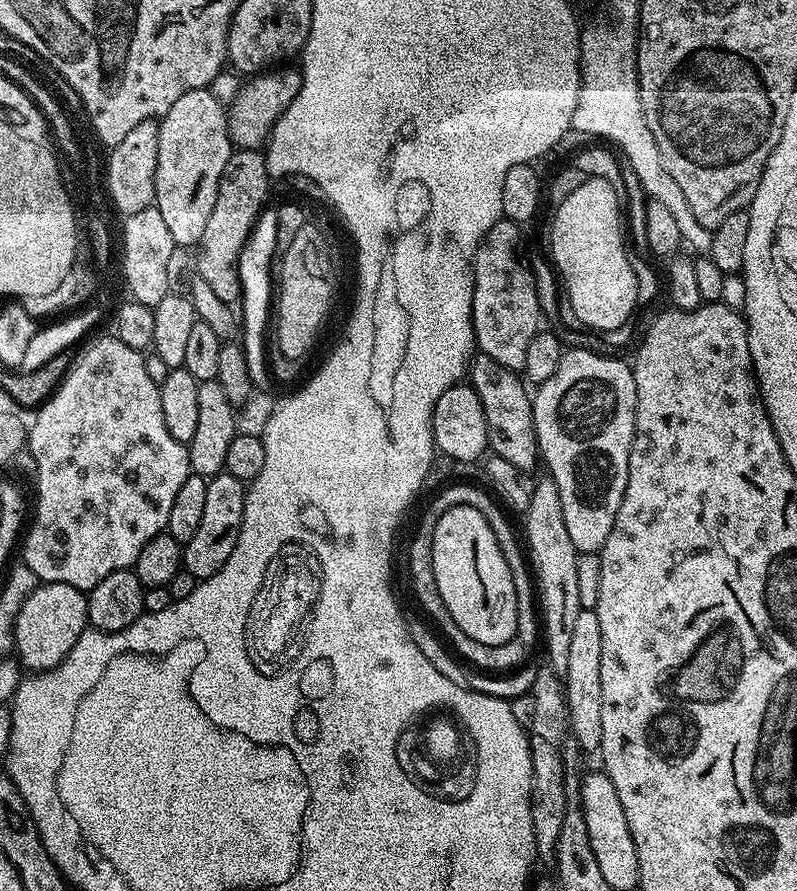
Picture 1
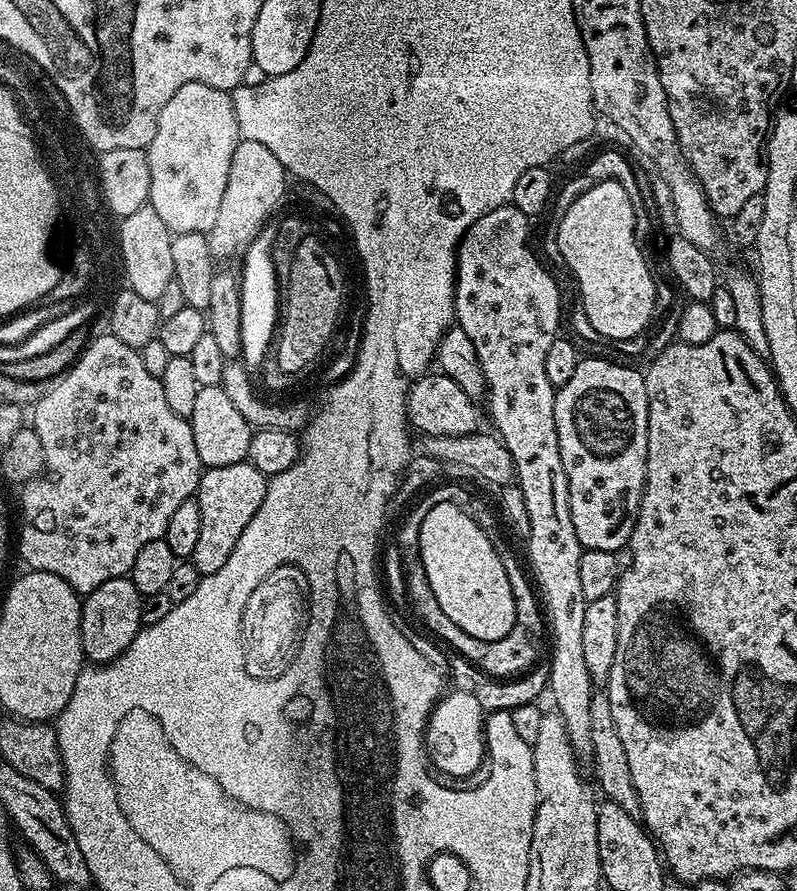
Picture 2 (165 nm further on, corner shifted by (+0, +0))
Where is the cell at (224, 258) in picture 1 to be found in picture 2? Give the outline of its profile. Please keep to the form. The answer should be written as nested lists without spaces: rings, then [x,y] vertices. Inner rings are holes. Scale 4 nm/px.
[[[241,139],[236,144],[234,158],[230,158],[230,175],[214,226],[206,233],[213,261],[243,257],[247,248],[268,223],[271,212],[284,200],[286,173],[282,162],[262,142]]]

